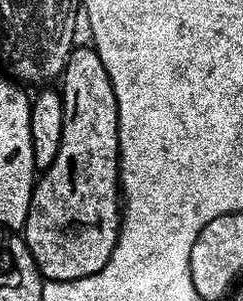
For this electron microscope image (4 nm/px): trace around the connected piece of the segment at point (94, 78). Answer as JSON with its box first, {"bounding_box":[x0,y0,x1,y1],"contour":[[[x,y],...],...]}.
{"bounding_box":[22,47,122,281],"contour":[[[73,47],[64,67],[64,125],[58,158],[35,181],[22,239],[45,281],[81,280],[106,266],[120,236],[122,185],[118,102],[96,49]]]}

